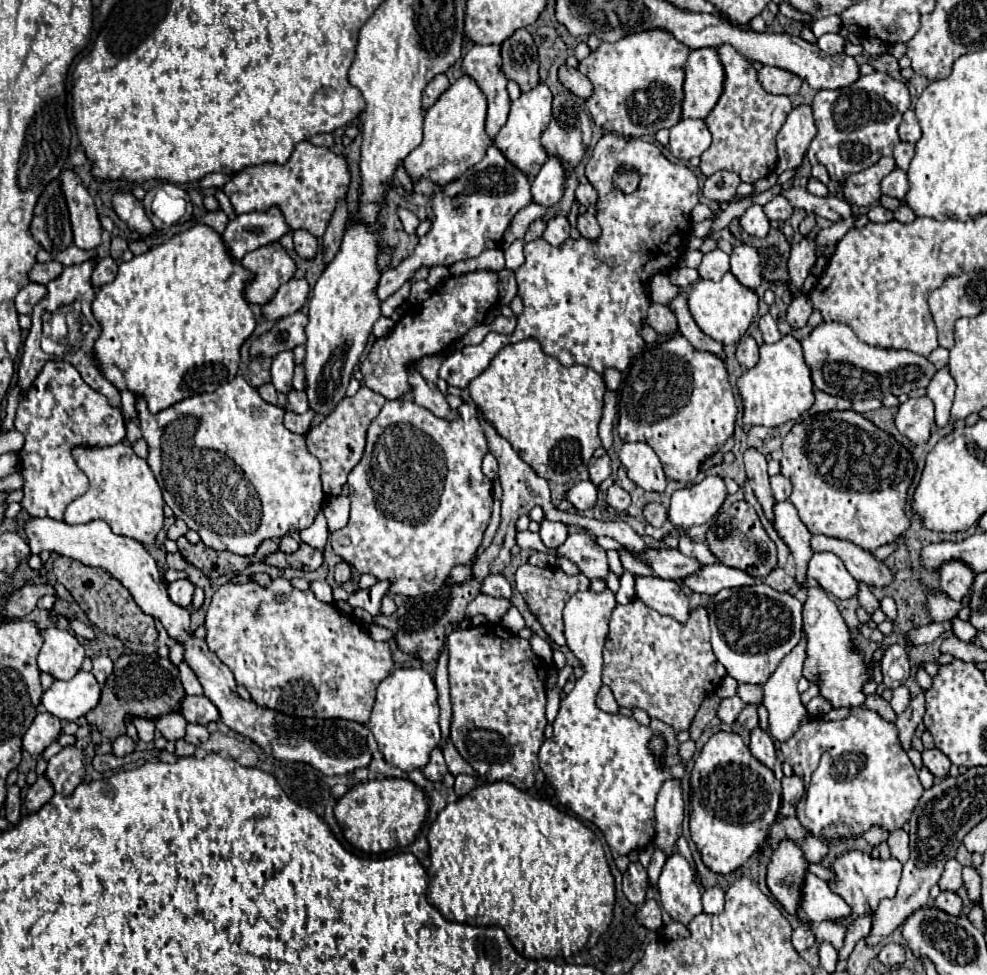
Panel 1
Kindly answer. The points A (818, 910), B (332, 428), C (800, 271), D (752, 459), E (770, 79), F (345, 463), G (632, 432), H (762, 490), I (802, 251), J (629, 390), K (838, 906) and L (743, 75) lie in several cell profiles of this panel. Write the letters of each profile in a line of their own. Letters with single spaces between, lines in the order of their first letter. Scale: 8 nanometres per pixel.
A K
B F
C I
D H
E
G J
L

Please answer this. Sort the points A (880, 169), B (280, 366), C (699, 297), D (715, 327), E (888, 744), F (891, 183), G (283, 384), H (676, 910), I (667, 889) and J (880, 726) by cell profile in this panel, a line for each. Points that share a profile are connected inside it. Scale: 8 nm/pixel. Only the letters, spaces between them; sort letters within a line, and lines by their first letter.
A
B G
C D
E J
F
H I

